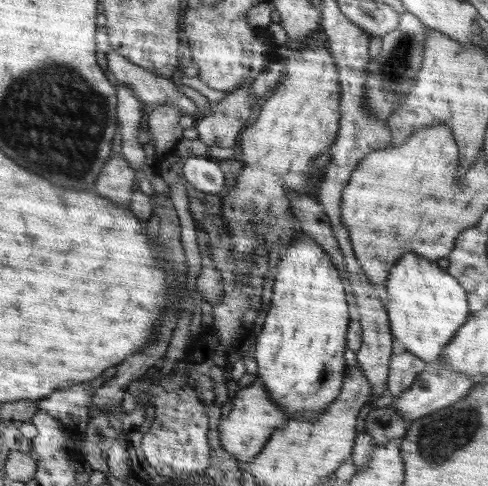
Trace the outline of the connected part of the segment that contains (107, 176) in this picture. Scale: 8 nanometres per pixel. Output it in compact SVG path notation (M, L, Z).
M113 153L112 160L108 160L103 168L100 180L95 180L96 192L100 192L100 196L108 196L112 202L128 208L132 202L133 192L137 189L133 184L134 178L138 178L138 176L128 166L122 153Z

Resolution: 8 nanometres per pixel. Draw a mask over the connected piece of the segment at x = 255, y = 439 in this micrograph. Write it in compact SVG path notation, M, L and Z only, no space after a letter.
M256 376L255 381L247 387L238 389L231 397L232 410L226 419L220 420L219 435L225 451L232 456L235 464L244 465L250 462L268 442L271 434L290 419L286 412L273 403L265 390L263 380Z

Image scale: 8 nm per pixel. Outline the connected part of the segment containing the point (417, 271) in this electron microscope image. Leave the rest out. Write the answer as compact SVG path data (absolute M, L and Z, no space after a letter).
M416 254L401 256L387 278L385 309L389 316L389 327L394 339L413 355L426 362L440 362L443 348L451 342L458 329L469 317L469 306L465 288L448 272L437 265L437 260L428 260Z

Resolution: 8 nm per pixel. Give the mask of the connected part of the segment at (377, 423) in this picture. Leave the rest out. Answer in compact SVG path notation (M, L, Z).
M392 406L370 411L364 420L365 431L376 445L386 444L389 440L401 440L410 420L405 420Z

